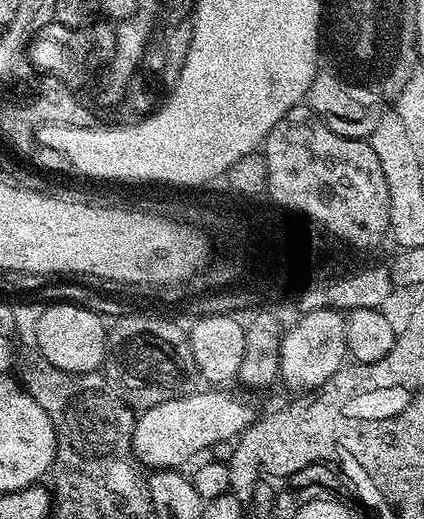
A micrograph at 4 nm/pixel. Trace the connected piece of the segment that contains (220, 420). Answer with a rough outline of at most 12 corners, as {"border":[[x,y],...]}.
{"border":[[229,389],[164,400],[135,417],[151,471],[237,439],[253,408]]}

